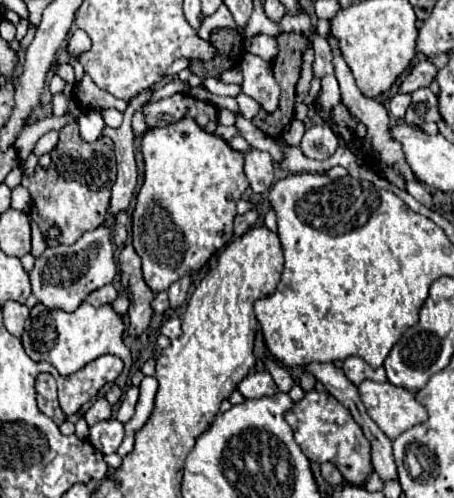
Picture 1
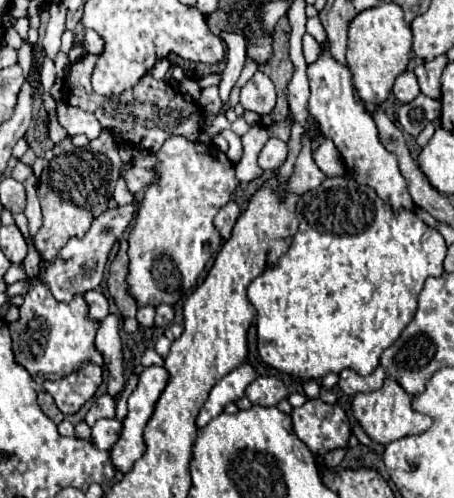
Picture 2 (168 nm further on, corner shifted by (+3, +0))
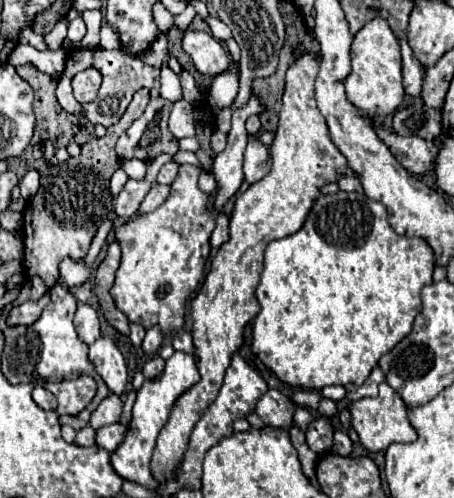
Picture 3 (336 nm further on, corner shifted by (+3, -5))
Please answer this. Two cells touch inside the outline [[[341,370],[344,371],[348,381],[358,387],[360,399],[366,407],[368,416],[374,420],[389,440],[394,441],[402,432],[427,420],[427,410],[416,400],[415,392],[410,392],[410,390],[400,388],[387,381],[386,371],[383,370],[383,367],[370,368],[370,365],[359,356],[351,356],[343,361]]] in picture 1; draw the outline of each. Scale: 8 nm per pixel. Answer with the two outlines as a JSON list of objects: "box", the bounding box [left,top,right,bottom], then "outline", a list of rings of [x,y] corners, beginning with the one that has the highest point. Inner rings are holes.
[{"box":[343,356,387,385],"outline":[[[351,356],[343,361],[344,375],[349,382],[356,385],[361,384],[364,380],[373,380],[373,382],[384,383],[387,382],[386,371],[383,367],[370,368],[367,362],[364,362],[359,356]]]},{"box":[357,380,428,441],"outline":[[[364,380],[357,387],[368,416],[391,441],[428,418],[427,410],[416,400],[415,392],[389,381]]]}]

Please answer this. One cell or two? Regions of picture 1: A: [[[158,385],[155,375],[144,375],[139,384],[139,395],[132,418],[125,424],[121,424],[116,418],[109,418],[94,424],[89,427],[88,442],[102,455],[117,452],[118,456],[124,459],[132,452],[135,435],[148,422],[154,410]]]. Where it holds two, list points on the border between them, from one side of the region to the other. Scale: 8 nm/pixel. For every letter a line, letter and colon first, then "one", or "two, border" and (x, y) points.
A: two, border (124, 424), (124, 434), (117, 451)

